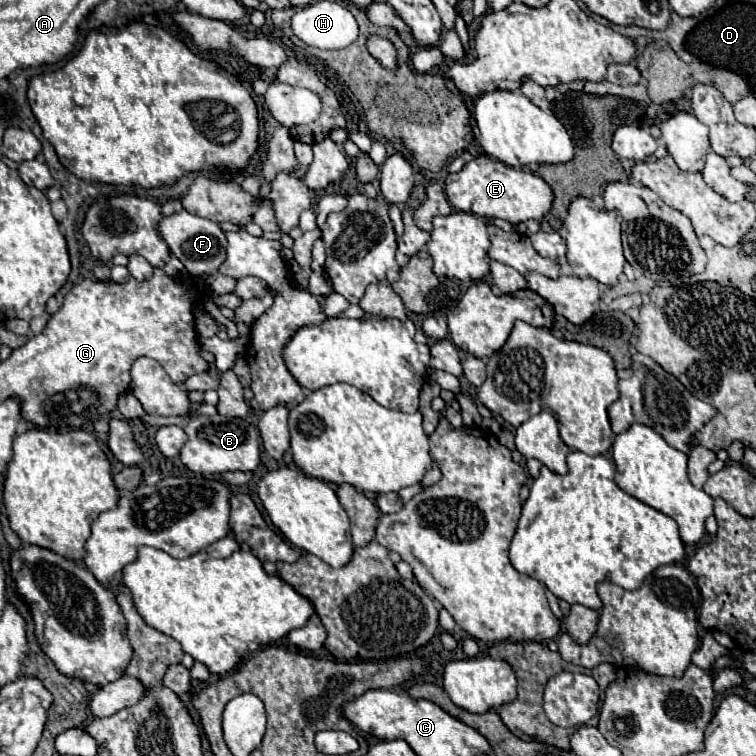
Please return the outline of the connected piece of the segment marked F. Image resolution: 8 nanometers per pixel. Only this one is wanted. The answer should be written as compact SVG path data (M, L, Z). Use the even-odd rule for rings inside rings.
M181 210L181 212L165 216L161 220L159 222L159 232L161 232L163 240L167 242L171 254L175 254L183 262L187 272L197 280L203 280L205 276L215 274L217 268L225 260L225 248L227 248L225 232L213 220L207 220L207 218L195 216L195 214L187 212L187 210Z

